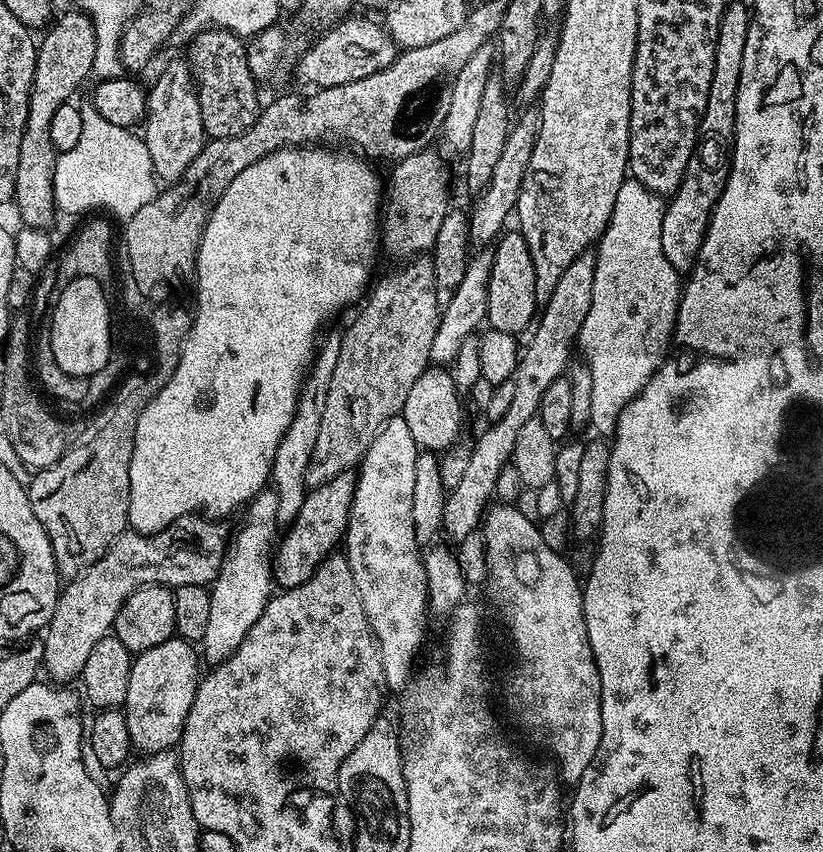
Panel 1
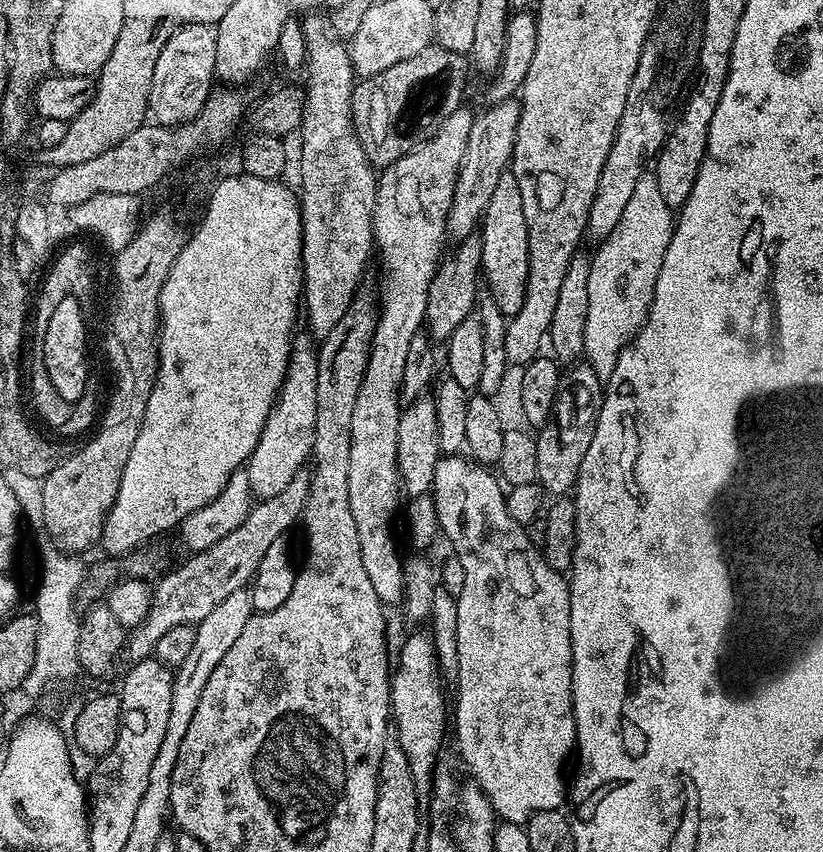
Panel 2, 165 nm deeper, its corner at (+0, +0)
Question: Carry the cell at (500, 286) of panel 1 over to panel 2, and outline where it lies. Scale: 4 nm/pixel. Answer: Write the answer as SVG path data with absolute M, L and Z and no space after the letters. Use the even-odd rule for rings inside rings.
M505 170L494 185L494 194L490 194L478 235L482 242L480 266L483 283L488 283L487 295L492 296L498 310L510 318L518 314L518 310L522 310L522 302L526 302L526 282L530 270L530 242L526 234L526 213L522 211L522 190L518 190L518 178L514 178L511 170Z

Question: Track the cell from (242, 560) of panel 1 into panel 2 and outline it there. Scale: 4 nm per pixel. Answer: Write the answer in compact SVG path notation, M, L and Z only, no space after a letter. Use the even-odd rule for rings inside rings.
M295 341L290 352L288 372L276 394L272 413L266 418L262 434L248 458L246 471L250 490L257 501L274 498L309 463L314 442L314 418L318 410L318 370L316 369L316 352L306 341Z

